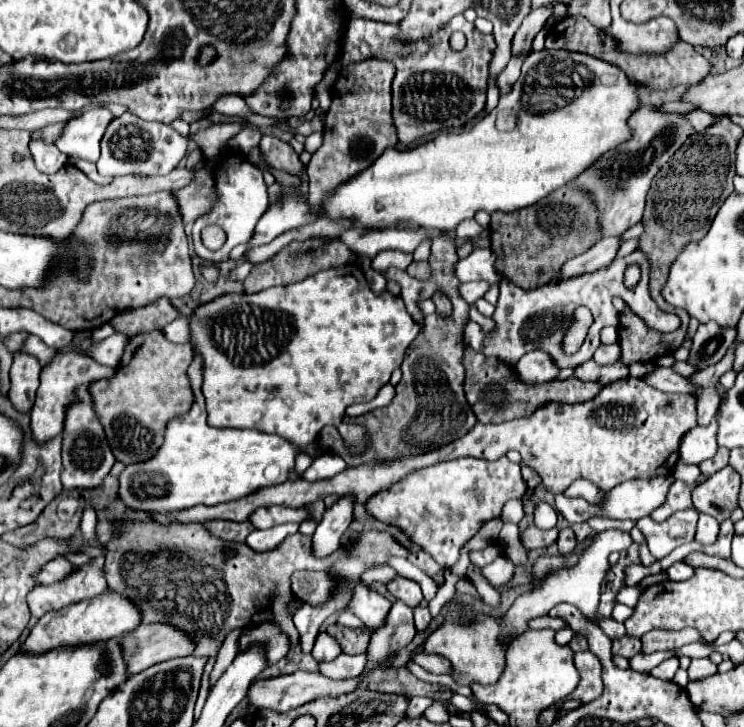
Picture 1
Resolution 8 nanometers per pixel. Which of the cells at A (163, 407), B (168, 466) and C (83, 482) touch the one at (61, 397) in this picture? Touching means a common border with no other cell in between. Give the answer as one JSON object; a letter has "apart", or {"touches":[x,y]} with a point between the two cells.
{"A":{"touches":[103,378]},"B":"apart","C":{"touches":[72,405]}}

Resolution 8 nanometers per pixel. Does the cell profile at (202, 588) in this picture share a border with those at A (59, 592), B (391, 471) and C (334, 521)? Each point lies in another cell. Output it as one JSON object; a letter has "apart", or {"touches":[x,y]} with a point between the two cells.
{"A":{"touches":[104,575]},"B":{"touches":[177,521]},"C":{"touches":[323,557]}}

